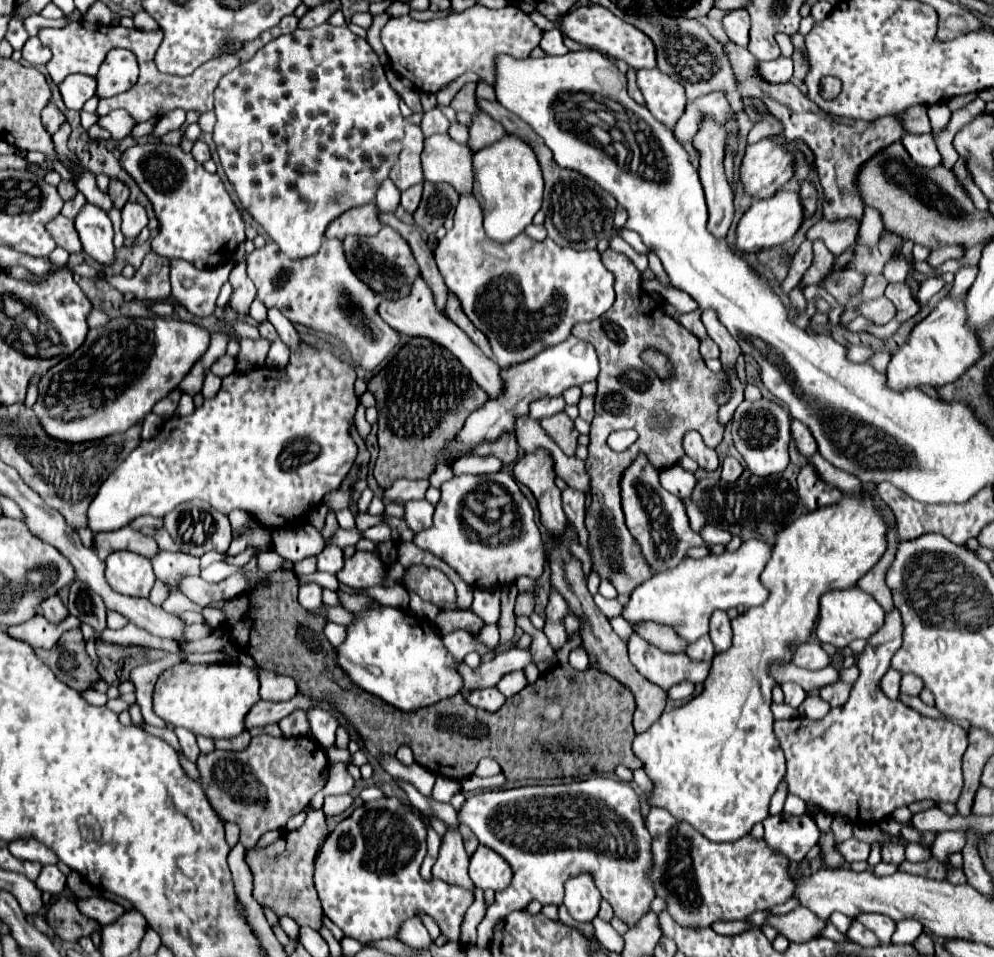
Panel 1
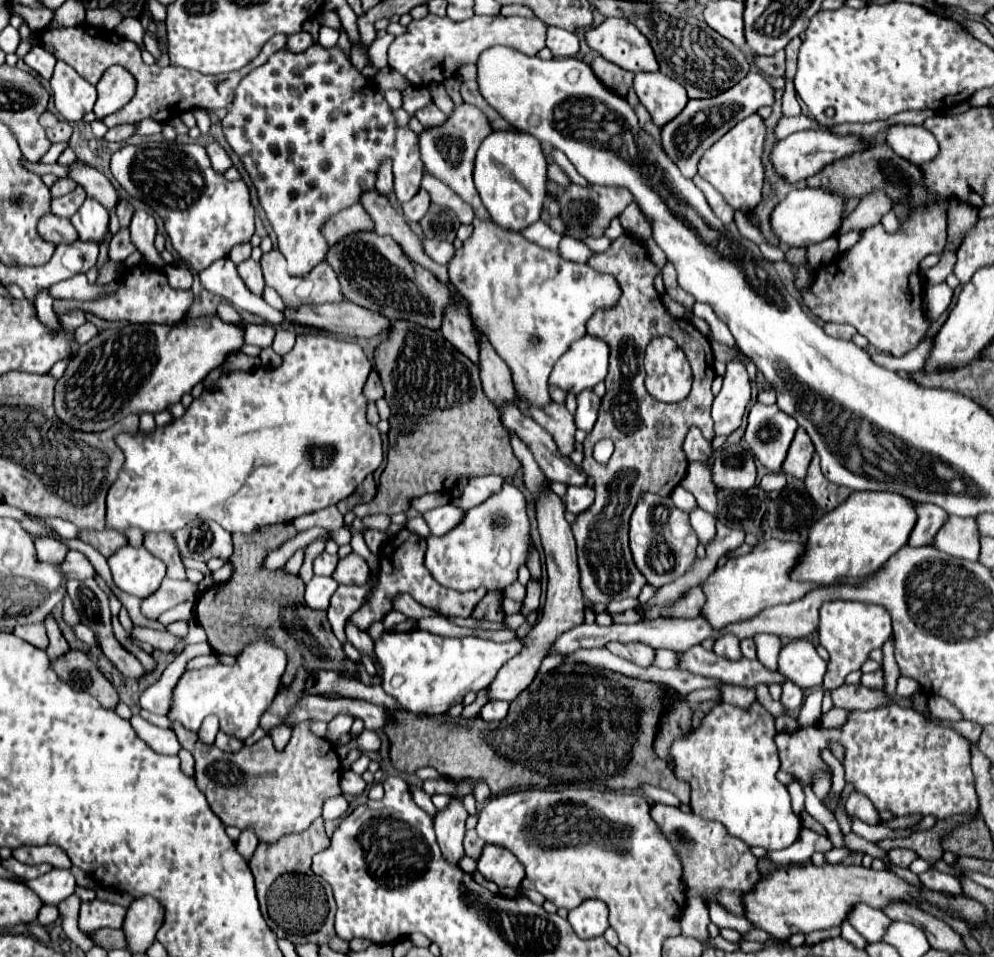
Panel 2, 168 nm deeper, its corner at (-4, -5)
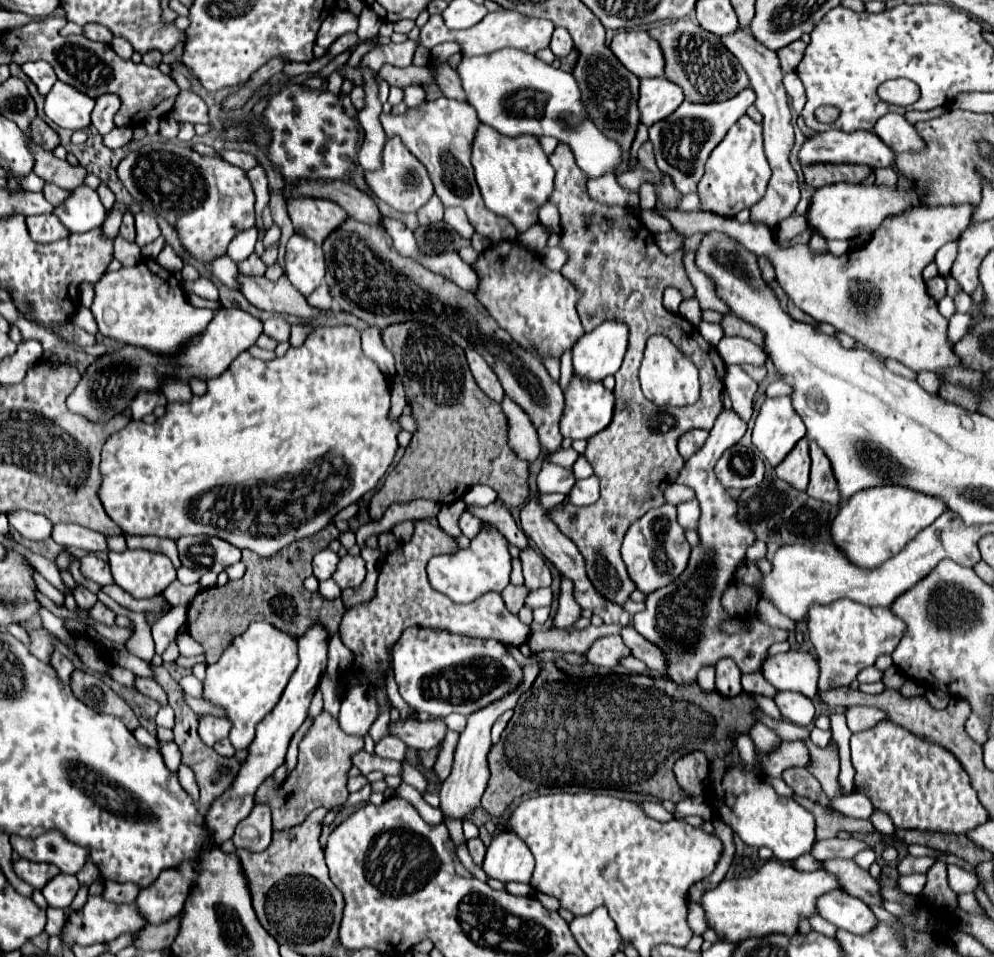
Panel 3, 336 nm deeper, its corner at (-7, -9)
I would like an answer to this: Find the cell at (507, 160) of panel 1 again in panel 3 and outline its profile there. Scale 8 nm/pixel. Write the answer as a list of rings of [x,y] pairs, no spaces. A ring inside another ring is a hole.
[[[480,125],[476,129],[476,135],[474,135],[474,141],[472,141],[472,159],[470,159],[470,163],[474,167],[476,183],[480,187],[484,203],[486,203],[486,207],[492,213],[510,219],[518,233],[524,233],[528,227],[532,227],[538,221],[538,209],[548,201],[548,197],[552,193],[554,169],[548,163],[548,157],[542,151],[542,147],[540,147],[536,137],[532,137],[532,135],[518,135],[516,139],[508,139],[508,137],[500,135],[498,131],[492,131],[492,127]]]

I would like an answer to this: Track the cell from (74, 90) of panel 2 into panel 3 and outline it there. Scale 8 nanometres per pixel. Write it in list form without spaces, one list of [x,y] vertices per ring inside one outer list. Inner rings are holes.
[[[56,81],[52,91],[46,95],[46,103],[44,103],[46,117],[52,119],[58,127],[70,131],[80,131],[90,127],[92,109],[94,109],[94,101],[88,95],[60,81]]]

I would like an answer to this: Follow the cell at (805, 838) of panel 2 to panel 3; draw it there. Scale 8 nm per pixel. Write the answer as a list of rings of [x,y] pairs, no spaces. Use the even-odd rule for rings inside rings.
[[[848,837],[848,839],[826,839],[826,841],[818,841],[816,847],[812,849],[812,857],[818,861],[826,861],[826,859],[854,859],[856,853],[870,849],[870,845],[866,841],[860,841],[856,837]]]

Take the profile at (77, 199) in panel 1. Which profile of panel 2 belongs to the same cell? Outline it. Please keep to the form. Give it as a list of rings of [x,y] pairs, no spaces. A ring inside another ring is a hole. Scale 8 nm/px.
[[[77,187],[69,195],[53,199],[53,213],[59,217],[65,217],[65,219],[71,219],[83,201],[85,201],[85,191],[81,187]]]

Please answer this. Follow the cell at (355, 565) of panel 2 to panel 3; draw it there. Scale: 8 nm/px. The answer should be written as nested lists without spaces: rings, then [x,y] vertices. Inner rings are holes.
[[[346,555],[338,561],[338,567],[332,575],[332,579],[342,587],[358,587],[366,577],[366,567],[364,567],[364,559],[362,557],[352,557]]]

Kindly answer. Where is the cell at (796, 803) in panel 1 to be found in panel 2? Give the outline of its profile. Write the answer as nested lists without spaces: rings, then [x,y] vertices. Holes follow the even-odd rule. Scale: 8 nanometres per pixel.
[[[793,781],[787,789],[789,789],[789,795],[791,795],[791,807],[793,807],[793,811],[799,815],[799,813],[803,811],[803,807],[805,807],[805,793],[803,793],[803,787],[801,787],[797,781]]]

